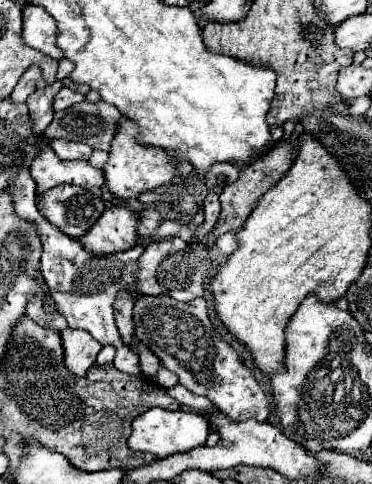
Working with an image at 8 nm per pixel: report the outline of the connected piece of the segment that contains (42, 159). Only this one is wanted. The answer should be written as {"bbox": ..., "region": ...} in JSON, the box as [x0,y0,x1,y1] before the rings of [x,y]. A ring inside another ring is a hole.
{"bbox":[30,146,104,196],"region":[[[50,146],[46,148],[48,150],[42,150],[30,166],[30,176],[36,180],[36,196],[42,196],[42,192],[60,184],[76,184],[84,188],[100,188],[104,184],[102,170],[96,170],[82,160],[62,162]]]}

